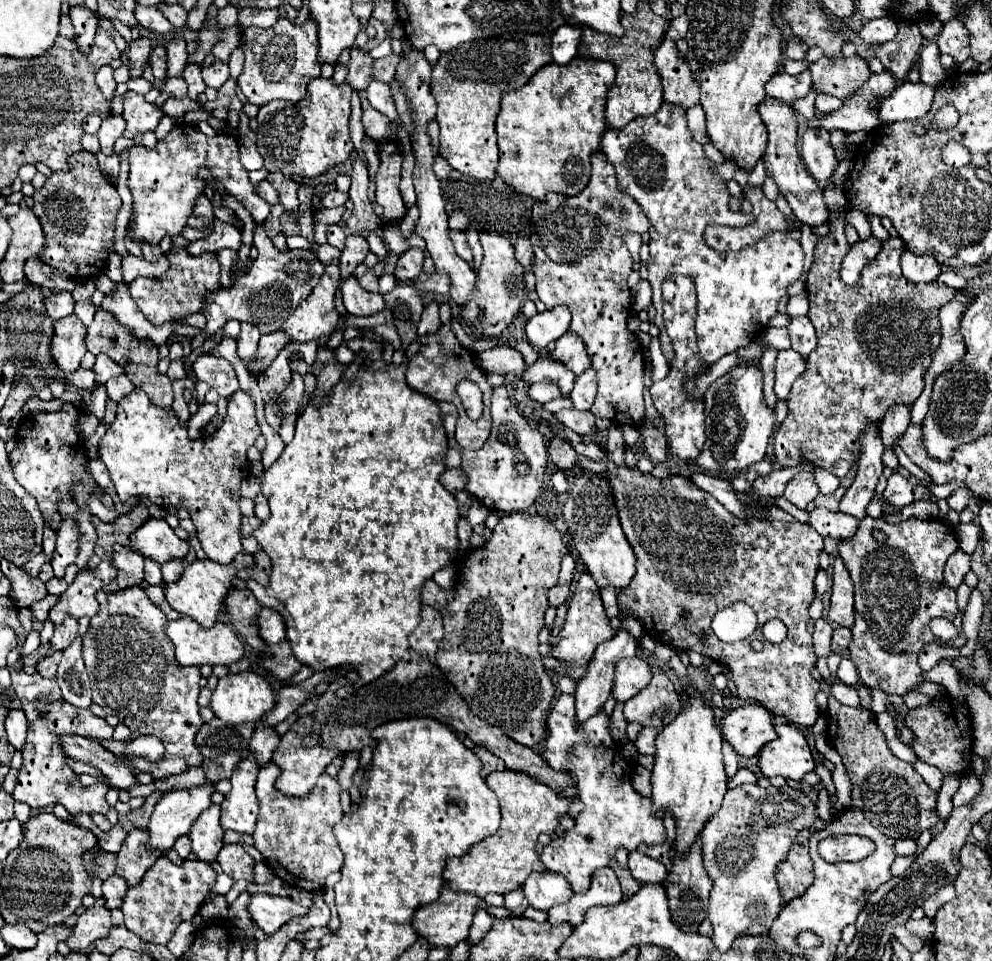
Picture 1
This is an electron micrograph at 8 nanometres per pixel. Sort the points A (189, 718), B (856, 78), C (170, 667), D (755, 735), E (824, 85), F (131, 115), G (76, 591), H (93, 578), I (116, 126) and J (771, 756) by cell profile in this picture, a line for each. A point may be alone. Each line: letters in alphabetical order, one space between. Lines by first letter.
A C
B E
D
F
G H
I
J

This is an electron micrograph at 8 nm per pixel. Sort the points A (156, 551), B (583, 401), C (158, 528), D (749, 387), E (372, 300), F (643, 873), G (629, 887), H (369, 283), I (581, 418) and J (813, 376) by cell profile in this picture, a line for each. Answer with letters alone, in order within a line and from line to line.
A C
B
D
E
F
G
H
I
J

